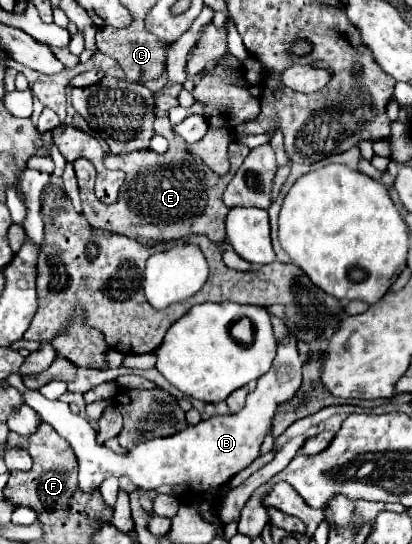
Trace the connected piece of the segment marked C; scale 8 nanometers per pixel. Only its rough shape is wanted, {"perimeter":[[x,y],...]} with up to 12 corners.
{"perimeter":[[98,28],[98,50],[120,62],[128,80],[154,80],[166,42],[146,32],[128,28]]}

